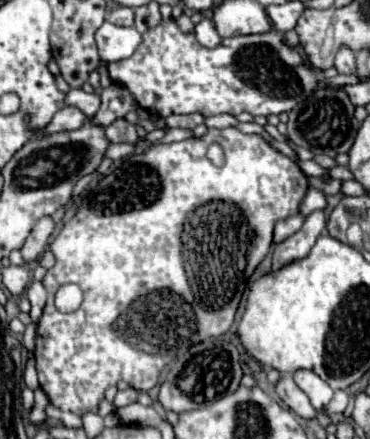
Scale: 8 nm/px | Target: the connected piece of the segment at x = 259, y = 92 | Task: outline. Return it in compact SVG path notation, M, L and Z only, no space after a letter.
M172 18L148 30L144 34L140 48L128 60L108 64L108 72L114 82L124 84L132 92L136 102L154 116L192 114L192 112L200 112L204 116L214 116L224 112L232 116L238 116L240 112L250 112L252 116L280 114L280 112L290 112L300 100L308 98L318 88L318 80L322 78L320 72L310 68L304 62L304 58L294 48L288 48L282 40L284 40L282 32L270 30L252 36L232 36L230 40L224 40L216 48L204 48L196 42L194 34L184 34Z

